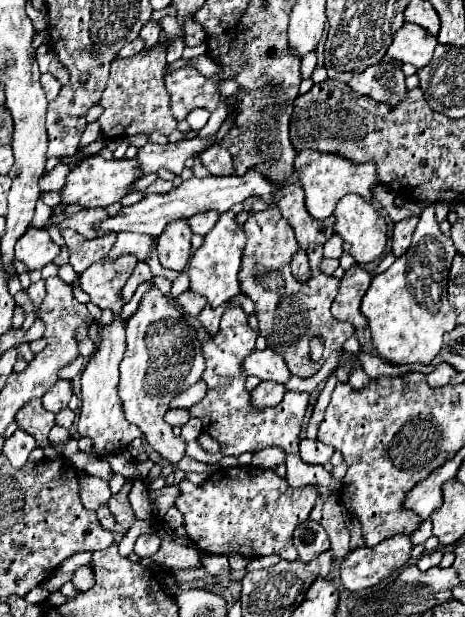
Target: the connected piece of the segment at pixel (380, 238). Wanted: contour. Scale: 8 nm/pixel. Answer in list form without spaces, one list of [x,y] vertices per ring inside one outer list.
[[[347,194],[343,196],[343,200],[337,204],[333,216],[337,218],[335,222],[335,232],[343,238],[343,250],[347,254],[351,254],[357,264],[367,264],[367,262],[373,262],[377,260],[383,250],[385,250],[385,244],[387,244],[387,222],[379,216],[379,212],[369,204],[365,202],[361,196],[357,194]]]

